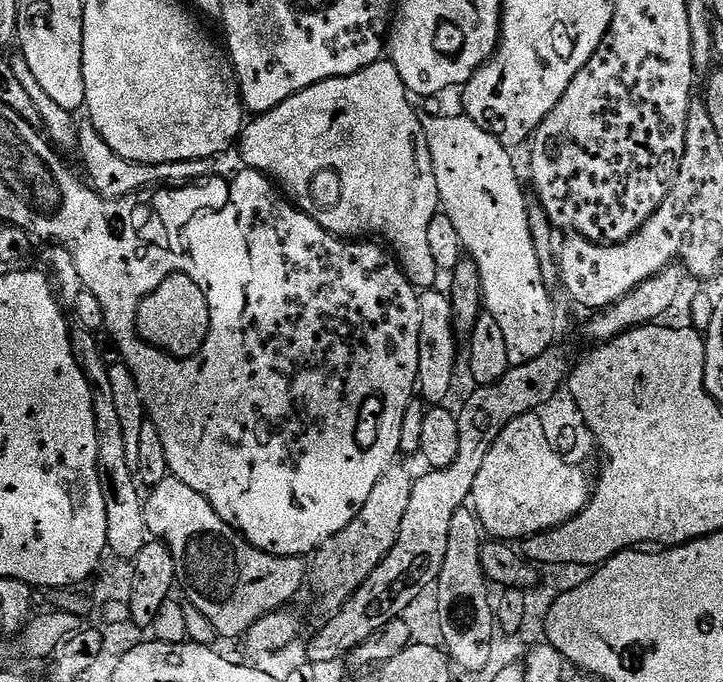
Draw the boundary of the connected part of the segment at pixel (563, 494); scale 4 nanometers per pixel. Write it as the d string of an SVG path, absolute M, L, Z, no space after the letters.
M536 414L516 416L490 446L470 497L485 533L497 541L523 542L539 532L549 532L580 513L590 499L590 484L568 480L564 468L556 468L558 455L544 436Z

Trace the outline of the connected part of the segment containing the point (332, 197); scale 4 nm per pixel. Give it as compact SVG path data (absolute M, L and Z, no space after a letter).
M381 58L349 76L318 82L286 98L274 110L249 119L240 133L238 149L245 169L263 172L318 226L341 238L379 238L394 253L413 288L432 290L437 287L438 269L430 251L430 222L441 211L440 195L424 121L411 102L391 59Z

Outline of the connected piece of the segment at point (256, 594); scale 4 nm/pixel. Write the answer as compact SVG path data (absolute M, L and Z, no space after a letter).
M169 474L164 481L158 485L157 488L151 489L147 493L146 499L143 501L144 514L145 514L145 526L148 528L149 533L155 539L163 542L168 547L170 552L174 554L174 566L176 567L176 579L179 587L184 587L183 599L193 605L197 612L206 617L209 620L210 625L216 631L217 637L225 638L228 640L239 641L241 638L247 636L250 626L254 626L254 622L258 622L258 618L262 618L266 614L271 612L281 611L296 595L300 592L300 587L305 587L306 581L310 576L310 568L307 563L299 556L272 556L269 552L263 552L248 543L243 536L240 535L236 529L230 527L218 513L214 510L214 506L210 506L210 502L206 502L206 498L202 498L202 494L198 494L198 490L194 490L190 486L186 486L186 482L182 482L179 478Z

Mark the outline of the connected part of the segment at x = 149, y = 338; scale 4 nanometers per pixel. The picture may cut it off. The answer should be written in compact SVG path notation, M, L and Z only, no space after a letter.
M175 272L162 286L140 301L136 315L136 333L152 348L175 356L177 360L190 360L202 350L210 334L210 306L202 286L181 272Z

